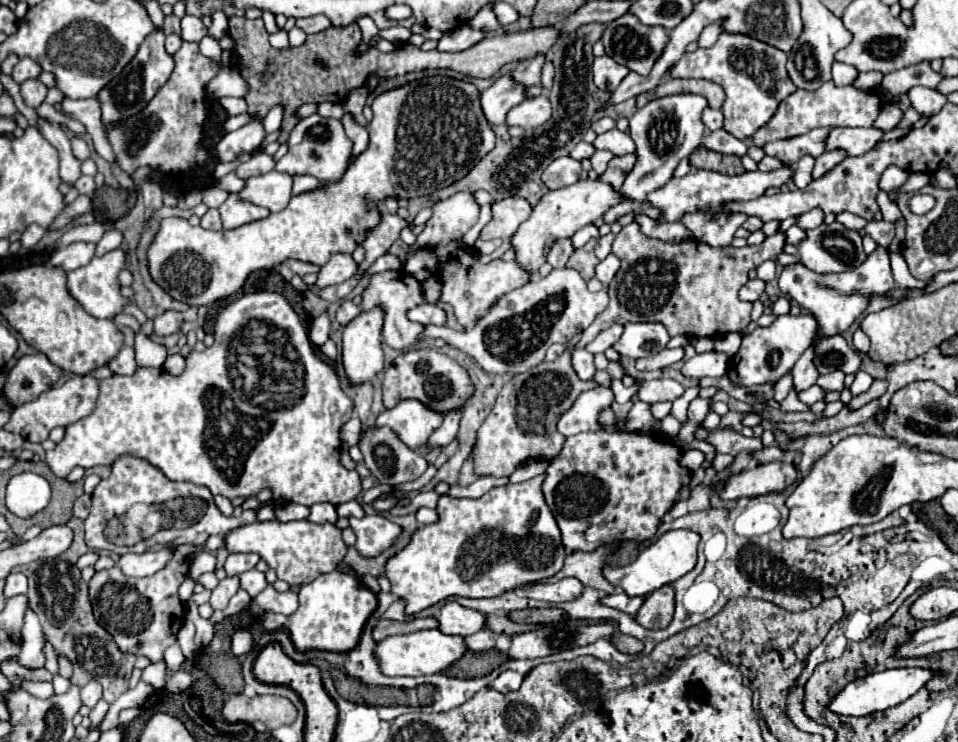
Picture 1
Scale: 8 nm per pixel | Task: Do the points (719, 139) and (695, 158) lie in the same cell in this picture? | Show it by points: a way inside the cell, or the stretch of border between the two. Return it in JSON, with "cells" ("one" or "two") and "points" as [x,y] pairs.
{"cells":"two","points":[[702,145],[704,145],[708,150],[713,150],[714,152],[719,152],[720,154],[741,157]]}

